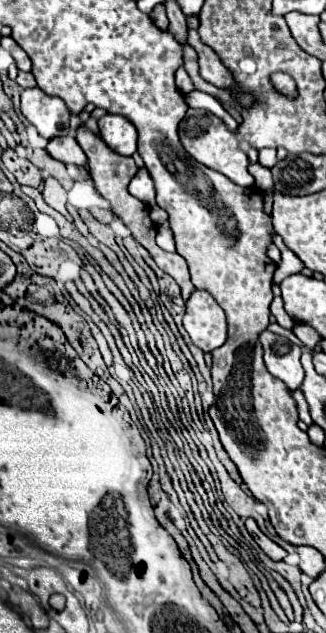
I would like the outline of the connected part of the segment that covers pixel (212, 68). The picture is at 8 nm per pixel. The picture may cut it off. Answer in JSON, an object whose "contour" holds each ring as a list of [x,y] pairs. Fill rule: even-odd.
{"contour":[[[188,30],[188,44],[198,52],[198,62],[200,62],[200,74],[206,82],[214,84],[216,88],[234,88],[234,78],[230,74],[230,70],[222,64],[220,56],[206,46],[196,30]]]}

